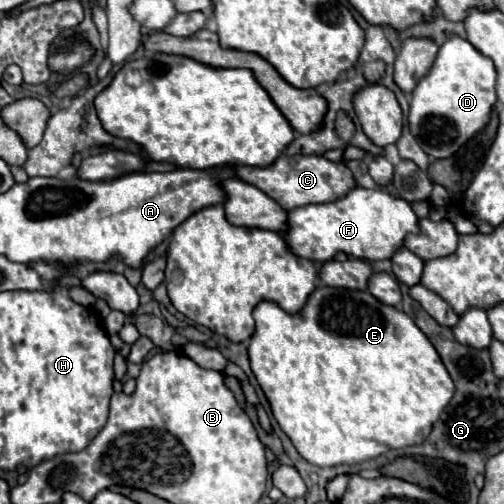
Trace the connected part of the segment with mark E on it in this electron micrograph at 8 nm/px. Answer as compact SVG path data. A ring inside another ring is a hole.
M319 286L311 292L307 304L303 306L303 310L299 314L289 314L285 310L281 310L281 306L277 306L275 302L263 300L253 308L253 318L255 318L255 332L249 340L249 362L251 362L251 370L271 406L271 412L277 420L277 424L281 426L281 430L291 438L293 446L297 448L297 452L311 464L315 466L337 466L337 464L357 464L369 458L375 458L379 454L383 454L389 448L401 448L401 446L409 446L409 444L421 444L429 432L431 432L431 424L441 416L443 408L447 406L447 402L451 400L455 388L453 388L453 380L449 376L449 372L445 370L445 366L441 364L441 358L437 356L437 350L433 348L433 344L429 342L429 338L421 332L421 328L417 328L417 324L413 324L413 320L401 312L395 306L385 306L383 302L379 302L375 296L371 296L369 292L357 292L357 290L345 290L345 288L329 288L329 286Z

